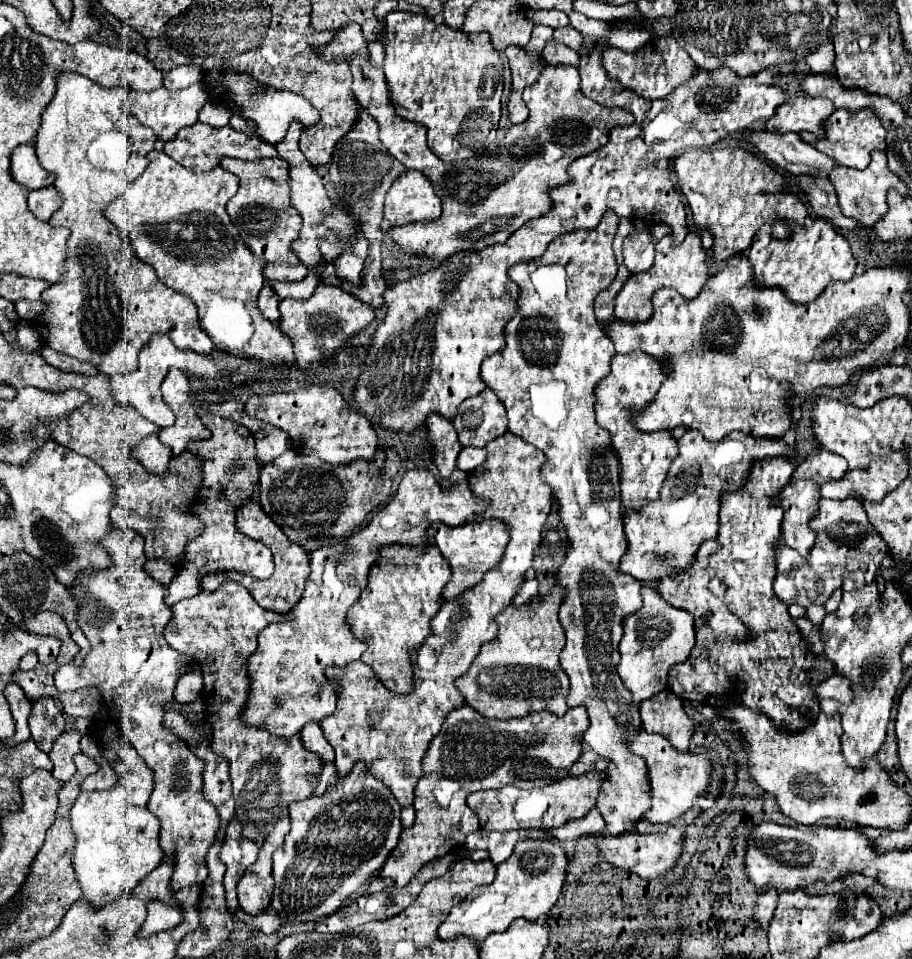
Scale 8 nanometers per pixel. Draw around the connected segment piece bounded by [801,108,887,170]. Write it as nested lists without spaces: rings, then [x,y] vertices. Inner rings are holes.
[[[839,108],[835,110],[827,122],[825,122],[825,132],[827,132],[827,138],[825,140],[819,140],[815,138],[811,132],[803,132],[801,138],[805,142],[809,142],[811,146],[815,146],[819,152],[831,156],[839,166],[847,166],[847,168],[857,168],[857,170],[863,170],[867,164],[869,164],[869,154],[873,150],[881,150],[885,152],[887,144],[885,144],[885,128],[879,120],[879,116],[875,114],[875,110],[847,110],[847,108]]]

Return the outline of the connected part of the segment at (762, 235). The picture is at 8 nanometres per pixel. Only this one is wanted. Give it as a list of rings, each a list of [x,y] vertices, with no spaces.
[[[817,218],[807,226],[791,226],[791,238],[779,240],[771,236],[771,226],[763,226],[747,258],[755,270],[755,282],[761,286],[781,286],[791,301],[804,304],[813,301],[829,282],[849,282],[855,276],[855,258],[851,256],[849,242],[831,226],[831,222]]]

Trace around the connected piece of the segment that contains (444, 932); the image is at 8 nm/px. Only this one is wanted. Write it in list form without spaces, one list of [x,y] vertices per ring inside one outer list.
[[[541,838],[541,840],[521,840],[511,858],[497,866],[497,878],[489,886],[475,888],[469,898],[457,904],[447,920],[438,928],[439,938],[473,936],[479,942],[491,932],[505,932],[515,918],[527,918],[529,922],[543,920],[561,896],[563,884],[567,880],[569,858],[561,844]]]

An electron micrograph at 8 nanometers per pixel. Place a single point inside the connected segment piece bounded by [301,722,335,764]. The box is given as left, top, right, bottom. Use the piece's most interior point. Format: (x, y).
(312, 735)

